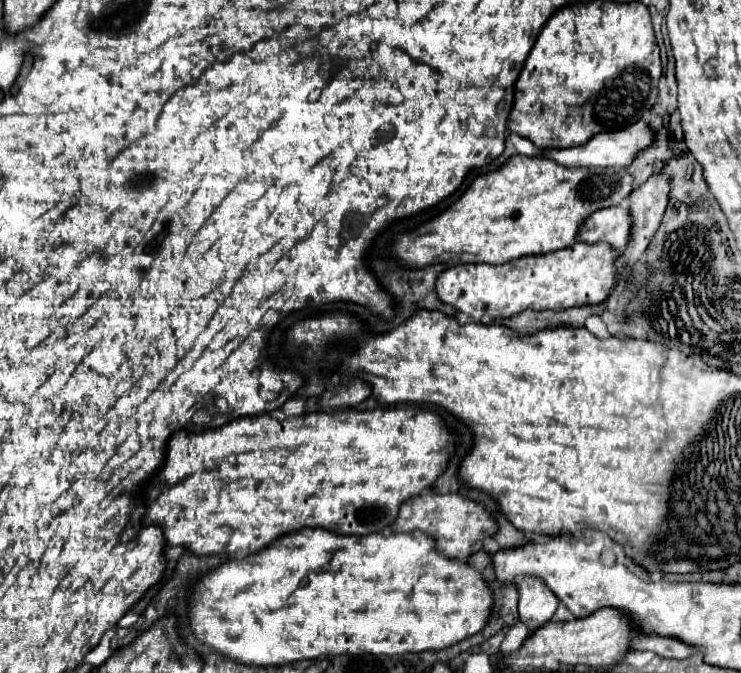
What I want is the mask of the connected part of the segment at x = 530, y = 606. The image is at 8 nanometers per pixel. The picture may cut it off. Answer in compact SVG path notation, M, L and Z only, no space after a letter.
M522 577L518 581L518 611L520 611L520 621L530 627L530 631L542 627L546 619L552 619L556 607L558 607L558 597L546 587L542 579L536 577Z

